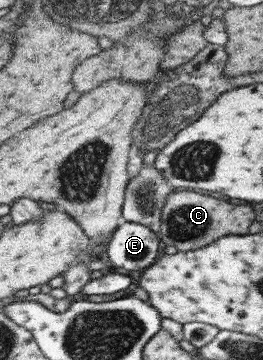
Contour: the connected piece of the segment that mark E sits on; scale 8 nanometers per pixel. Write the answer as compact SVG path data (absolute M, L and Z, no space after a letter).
M125 222L115 231L107 245L110 266L124 269L144 269L156 263L161 241L151 227L141 223Z

